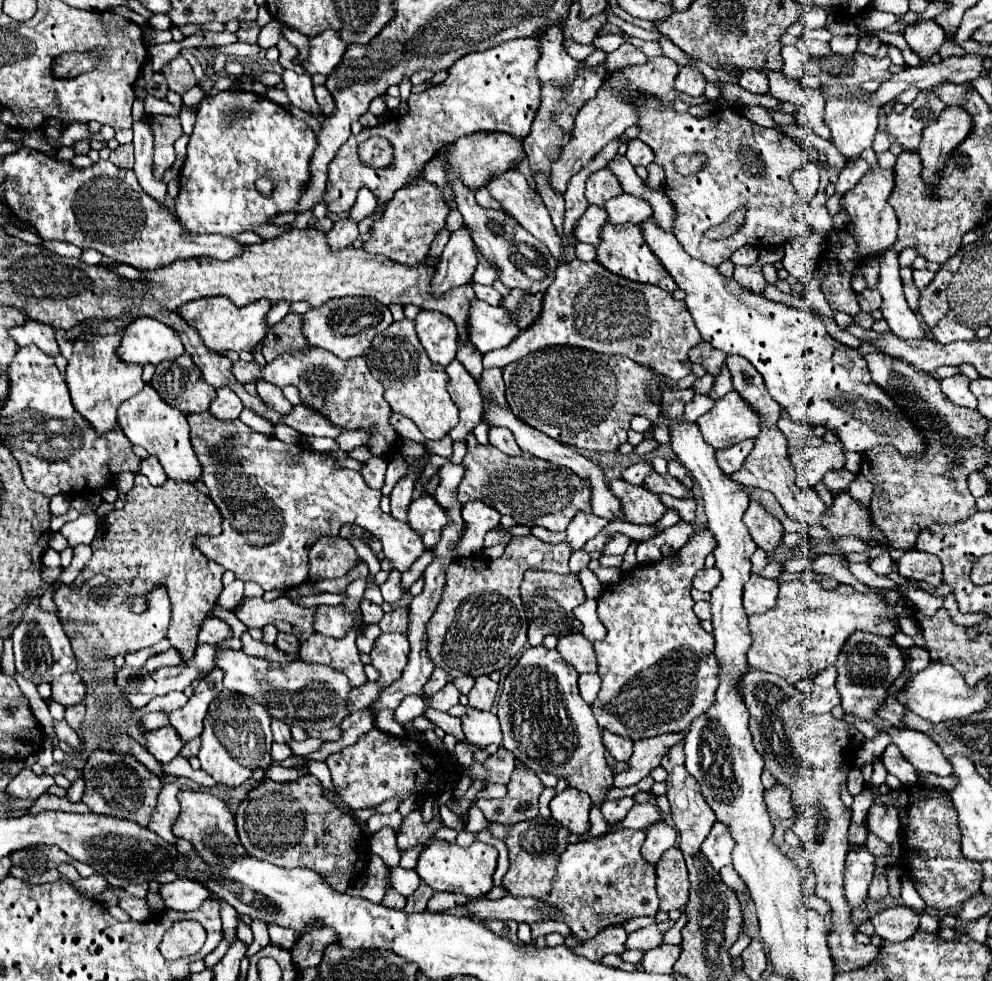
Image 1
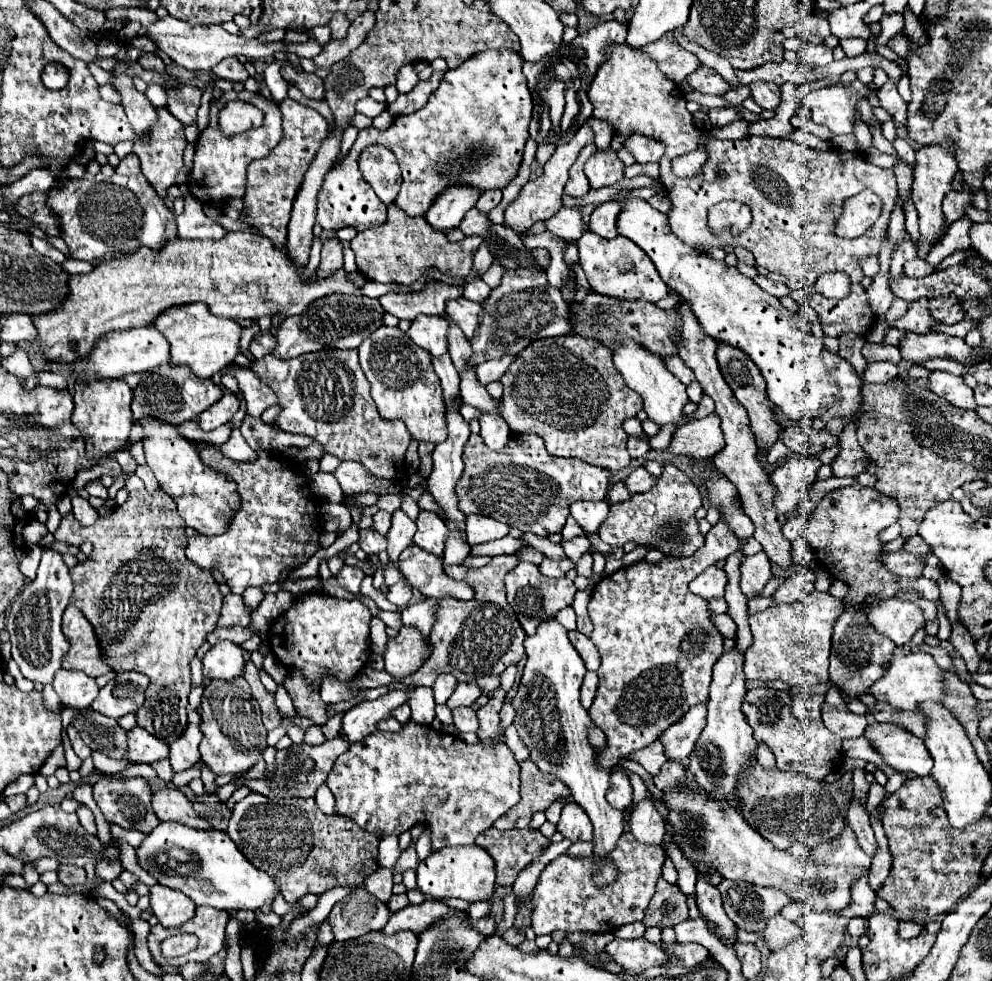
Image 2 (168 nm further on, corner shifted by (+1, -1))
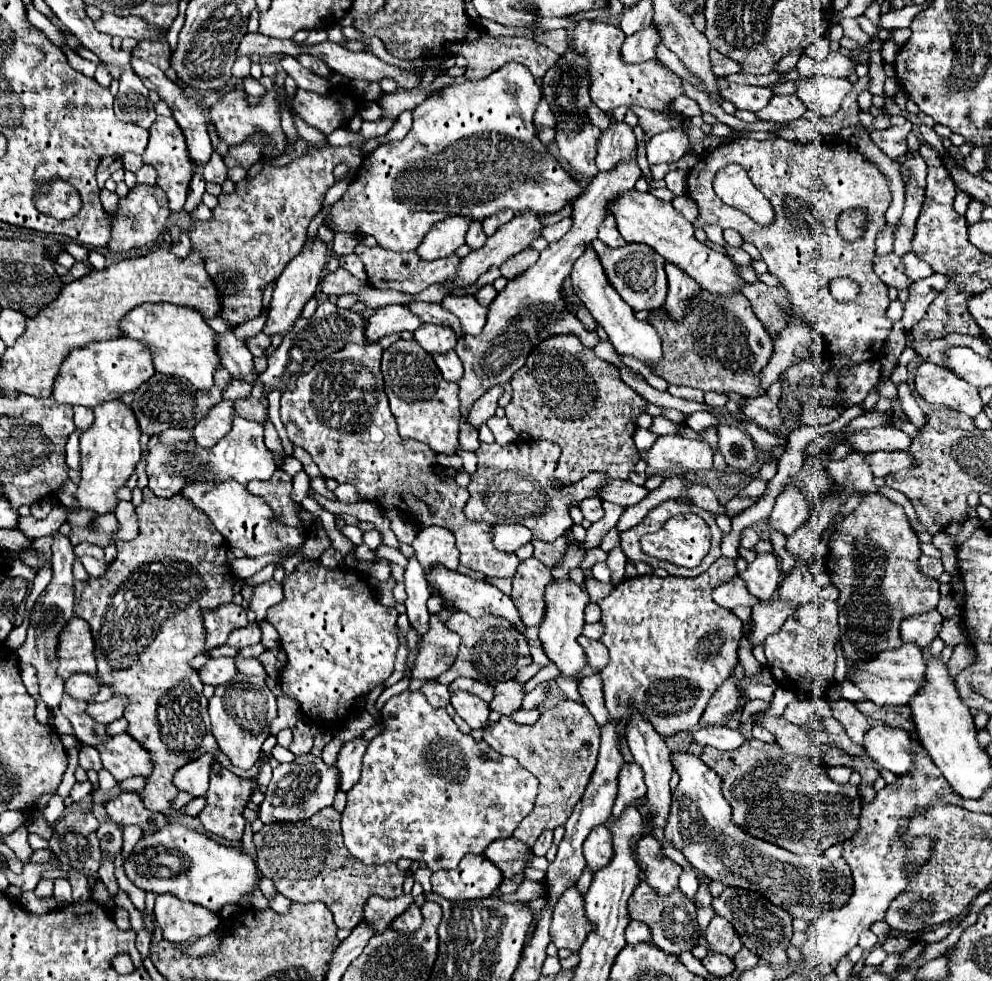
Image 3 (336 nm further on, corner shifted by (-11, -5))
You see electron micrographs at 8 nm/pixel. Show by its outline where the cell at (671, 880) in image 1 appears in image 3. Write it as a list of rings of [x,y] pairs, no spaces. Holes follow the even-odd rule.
[[[641,881],[631,899],[629,899],[629,917],[635,921],[641,921],[649,927],[651,931],[651,939],[653,943],[663,949],[665,953],[683,953],[683,951],[691,951],[693,947],[697,947],[697,941],[701,937],[701,929],[697,925],[697,913],[695,907],[691,903],[689,897],[685,897],[681,893],[681,889],[675,889],[671,895],[667,897],[657,897],[651,889],[651,885],[647,885],[645,881]]]

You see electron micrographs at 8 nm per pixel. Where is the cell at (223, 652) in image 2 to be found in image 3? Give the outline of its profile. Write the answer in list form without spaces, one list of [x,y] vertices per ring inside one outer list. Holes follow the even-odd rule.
[[[219,657],[219,659],[209,659],[201,669],[199,669],[199,679],[205,685],[221,685],[227,683],[233,675],[237,673],[235,663],[231,657]]]

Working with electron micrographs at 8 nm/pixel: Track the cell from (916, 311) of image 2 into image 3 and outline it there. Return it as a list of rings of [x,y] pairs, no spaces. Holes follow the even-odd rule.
[[[931,275],[921,281],[911,283],[911,287],[909,287],[911,293],[905,303],[905,311],[903,311],[903,319],[901,319],[901,323],[905,325],[907,331],[915,323],[919,323],[919,319],[923,319],[923,315],[927,313],[927,307],[931,305],[931,297],[939,295],[939,291],[945,285],[947,285],[947,275]]]

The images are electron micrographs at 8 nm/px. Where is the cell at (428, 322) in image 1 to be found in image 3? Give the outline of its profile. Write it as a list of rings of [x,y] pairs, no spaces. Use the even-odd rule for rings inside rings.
[[[423,323],[415,331],[415,341],[427,351],[427,353],[447,353],[457,343],[457,333],[451,327],[443,325],[431,325]]]

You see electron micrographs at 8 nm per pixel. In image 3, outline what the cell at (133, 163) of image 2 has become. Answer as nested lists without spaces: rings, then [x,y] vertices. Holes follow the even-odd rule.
[[[143,165],[135,175],[137,175],[139,185],[155,185],[157,173],[155,173],[155,169],[151,165]]]

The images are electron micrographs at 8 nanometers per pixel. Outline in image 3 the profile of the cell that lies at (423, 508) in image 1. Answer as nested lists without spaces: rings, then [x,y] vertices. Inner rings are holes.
[[[441,527],[423,529],[413,541],[413,549],[417,561],[425,571],[437,565],[443,565],[451,571],[457,571],[459,567],[459,551],[455,547],[455,537],[447,529]]]

